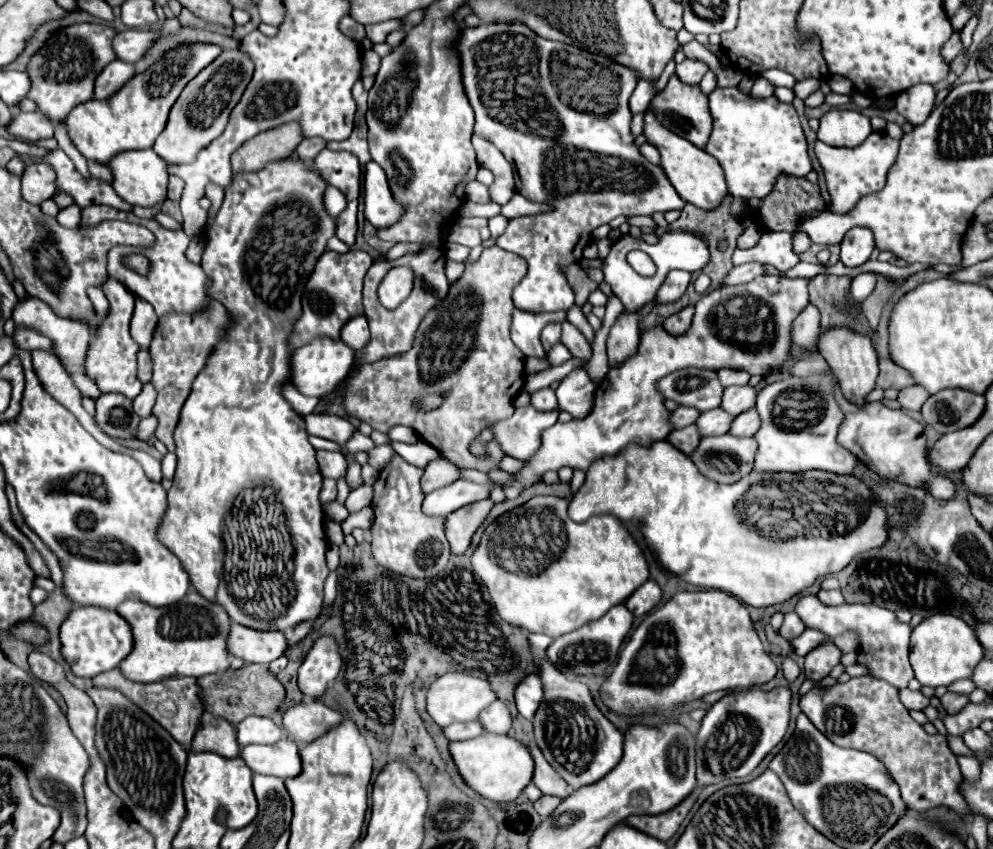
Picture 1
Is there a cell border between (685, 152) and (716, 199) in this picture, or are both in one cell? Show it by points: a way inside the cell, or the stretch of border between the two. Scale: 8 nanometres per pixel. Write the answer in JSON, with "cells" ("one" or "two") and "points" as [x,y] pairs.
{"cells":"one","points":[[698,176]]}

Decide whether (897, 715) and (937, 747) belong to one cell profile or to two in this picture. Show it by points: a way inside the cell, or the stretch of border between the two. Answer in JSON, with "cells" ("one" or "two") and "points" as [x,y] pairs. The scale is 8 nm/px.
{"cells":"one","points":[[927,738]]}

